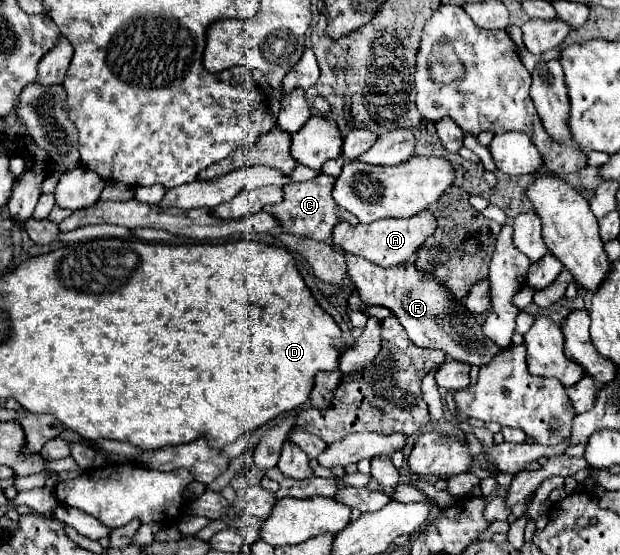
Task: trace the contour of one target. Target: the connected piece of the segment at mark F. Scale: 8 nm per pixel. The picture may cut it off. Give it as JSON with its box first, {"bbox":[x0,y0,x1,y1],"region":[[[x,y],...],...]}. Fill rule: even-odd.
{"bbox":[344,254,500,366],"region":[[[344,254],[344,258],[348,264],[348,278],[360,294],[360,300],[368,306],[386,306],[416,346],[442,350],[448,354],[448,358],[466,362],[470,366],[482,366],[500,352],[490,338],[482,336],[482,328],[474,320],[472,312],[468,312],[462,302],[454,300],[444,284],[440,284],[436,278],[424,276],[414,262],[394,268],[378,268],[376,264],[354,254]]]}

